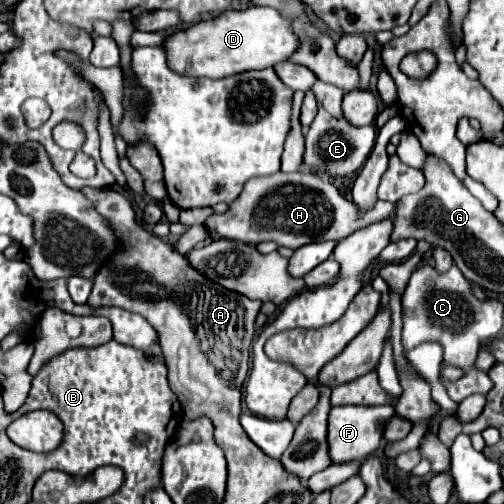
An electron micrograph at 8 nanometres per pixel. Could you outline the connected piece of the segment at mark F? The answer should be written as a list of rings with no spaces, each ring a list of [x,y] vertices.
[[[334,406],[328,418],[328,452],[332,456],[332,464],[366,460],[380,446],[384,424],[390,416],[394,416],[392,406]]]

